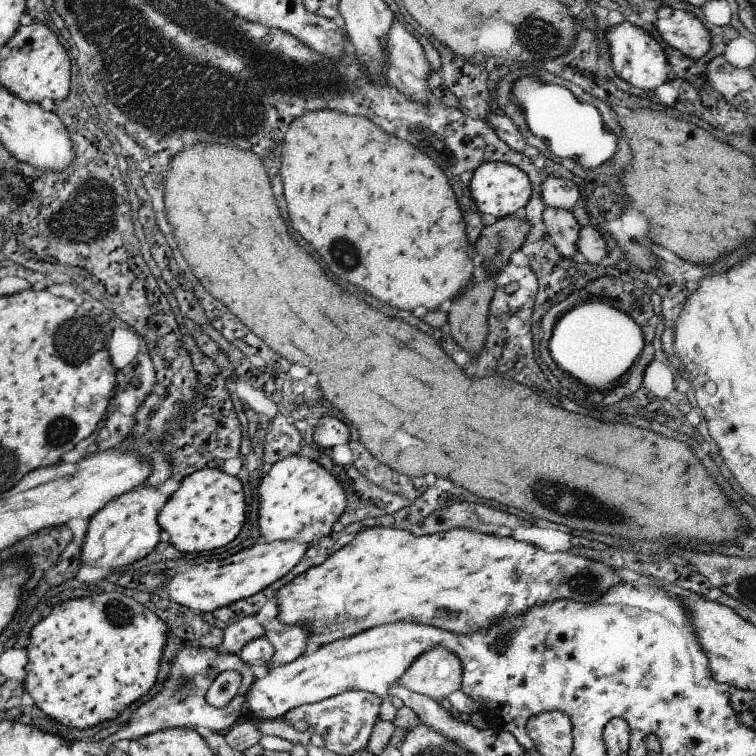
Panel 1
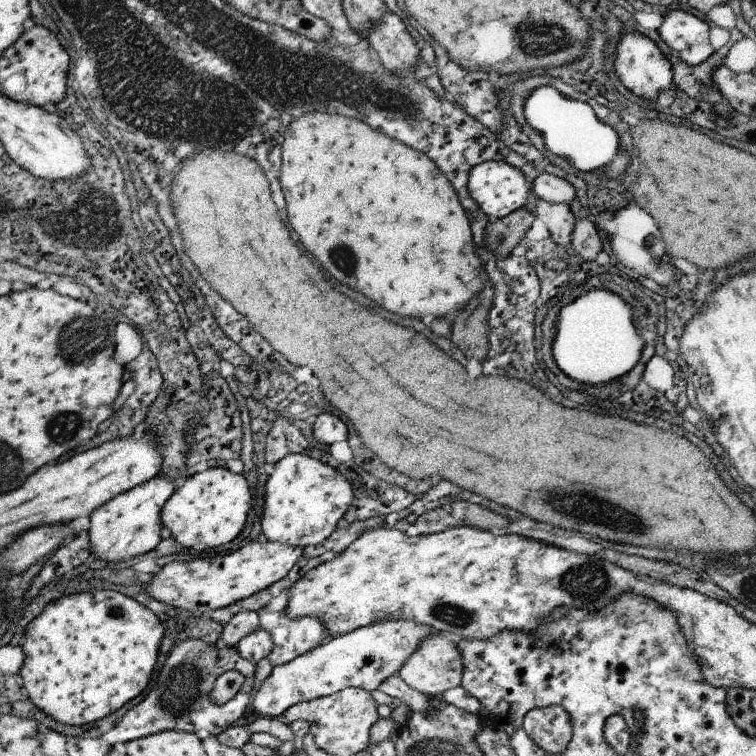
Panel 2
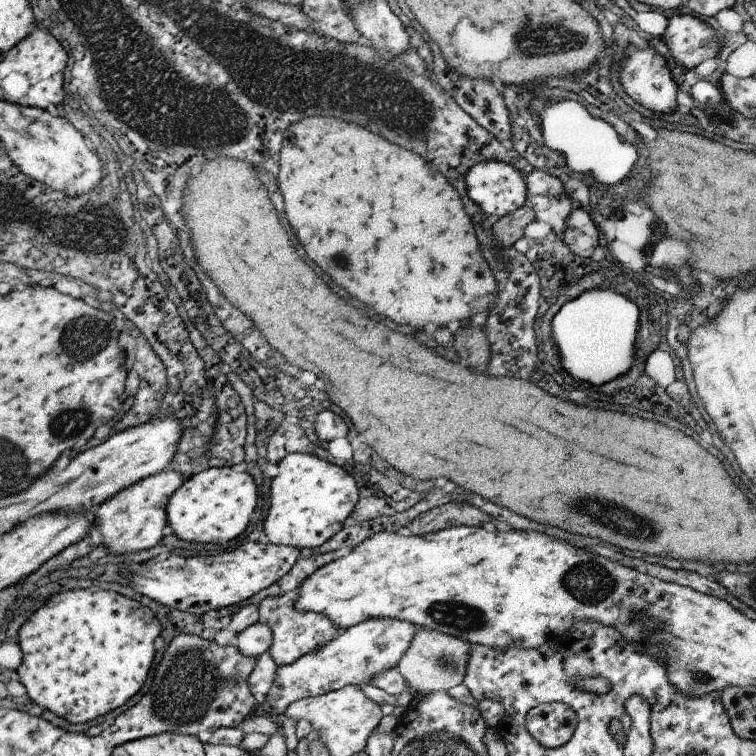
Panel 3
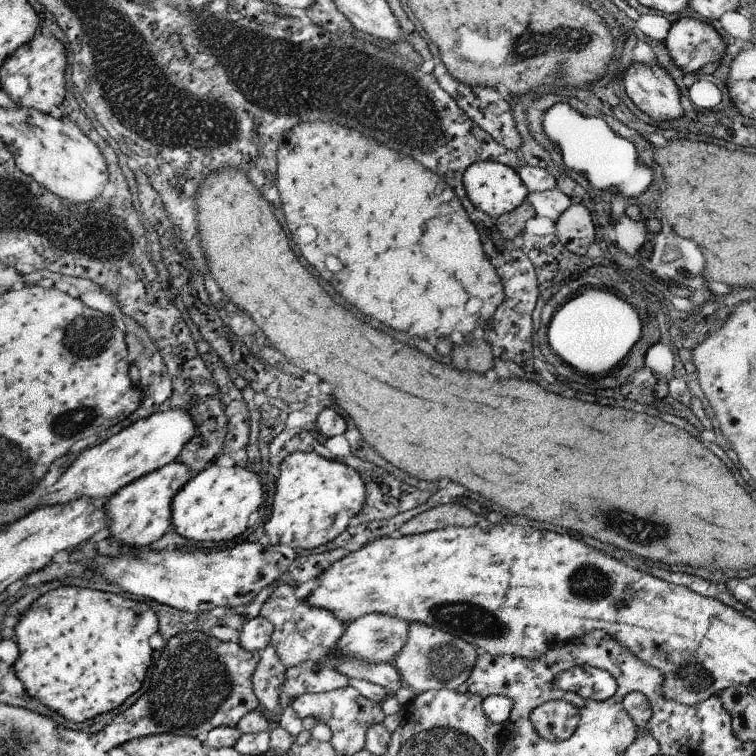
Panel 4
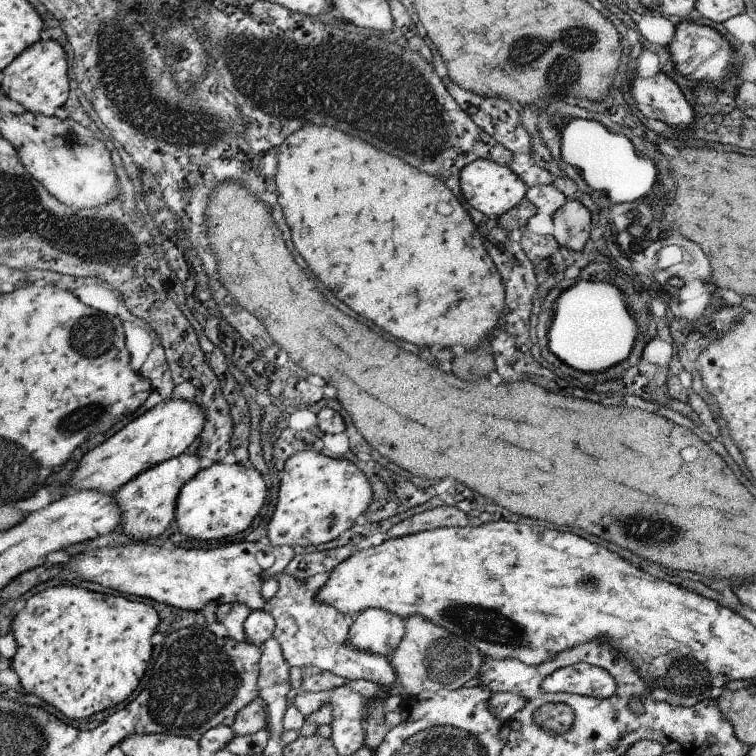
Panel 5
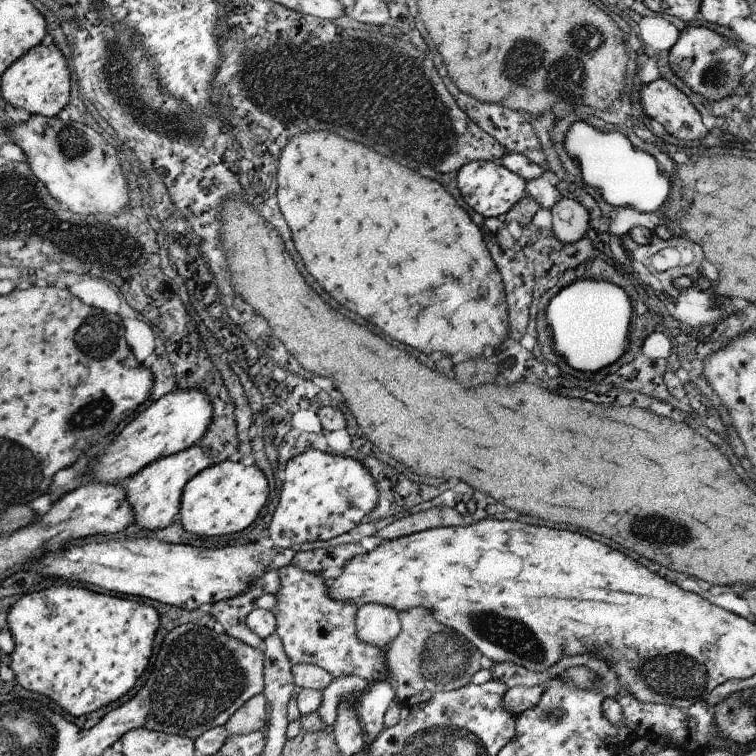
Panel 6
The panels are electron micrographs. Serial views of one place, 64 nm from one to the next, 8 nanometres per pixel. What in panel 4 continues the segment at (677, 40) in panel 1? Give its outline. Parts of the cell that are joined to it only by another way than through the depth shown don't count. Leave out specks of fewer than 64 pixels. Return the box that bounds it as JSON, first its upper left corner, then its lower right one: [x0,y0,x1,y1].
[663,18,727,74]

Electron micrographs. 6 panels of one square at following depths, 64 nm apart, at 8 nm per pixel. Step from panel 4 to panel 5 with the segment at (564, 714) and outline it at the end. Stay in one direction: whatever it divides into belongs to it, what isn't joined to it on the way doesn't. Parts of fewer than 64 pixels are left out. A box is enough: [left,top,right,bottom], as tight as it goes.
[531,702,575,736]

